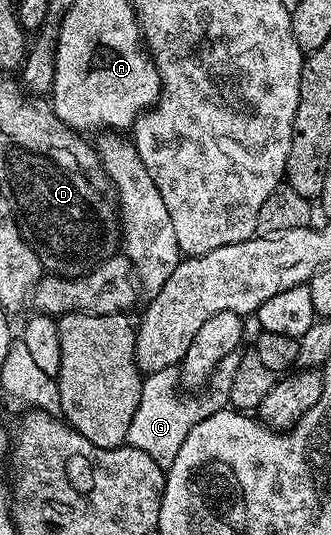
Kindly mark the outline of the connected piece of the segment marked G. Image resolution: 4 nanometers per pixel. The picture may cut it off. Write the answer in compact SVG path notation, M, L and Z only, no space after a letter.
M234 350L219 362L215 367L215 373L209 379L205 391L201 397L201 405L178 399L177 387L180 387L180 372L177 366L167 367L158 373L147 375L141 382L138 408L135 409L134 417L130 423L130 433L127 444L147 453L156 463L167 465L172 463L178 455L186 434L200 420L212 415L216 411L223 410L228 404L230 388L233 385L235 371L239 368L239 362L243 352Z

